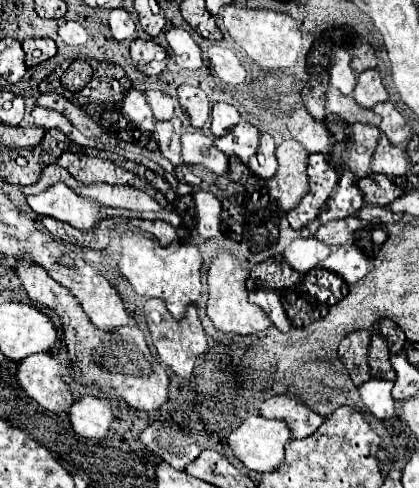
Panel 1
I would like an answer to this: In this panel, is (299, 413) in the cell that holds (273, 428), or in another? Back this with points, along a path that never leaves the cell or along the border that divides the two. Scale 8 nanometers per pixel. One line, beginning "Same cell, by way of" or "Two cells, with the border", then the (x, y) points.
Two cells, with the border (259, 414), (263, 415), (265, 418), (268, 419), (283, 419), (286, 423), (288, 423), (289, 430), (291, 430), (292, 432), (292, 438)

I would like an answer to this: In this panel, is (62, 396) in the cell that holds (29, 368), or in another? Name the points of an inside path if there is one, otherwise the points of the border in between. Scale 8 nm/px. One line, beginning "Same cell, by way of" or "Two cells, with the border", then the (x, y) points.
Same cell, by way of (44, 366), (46, 380)

